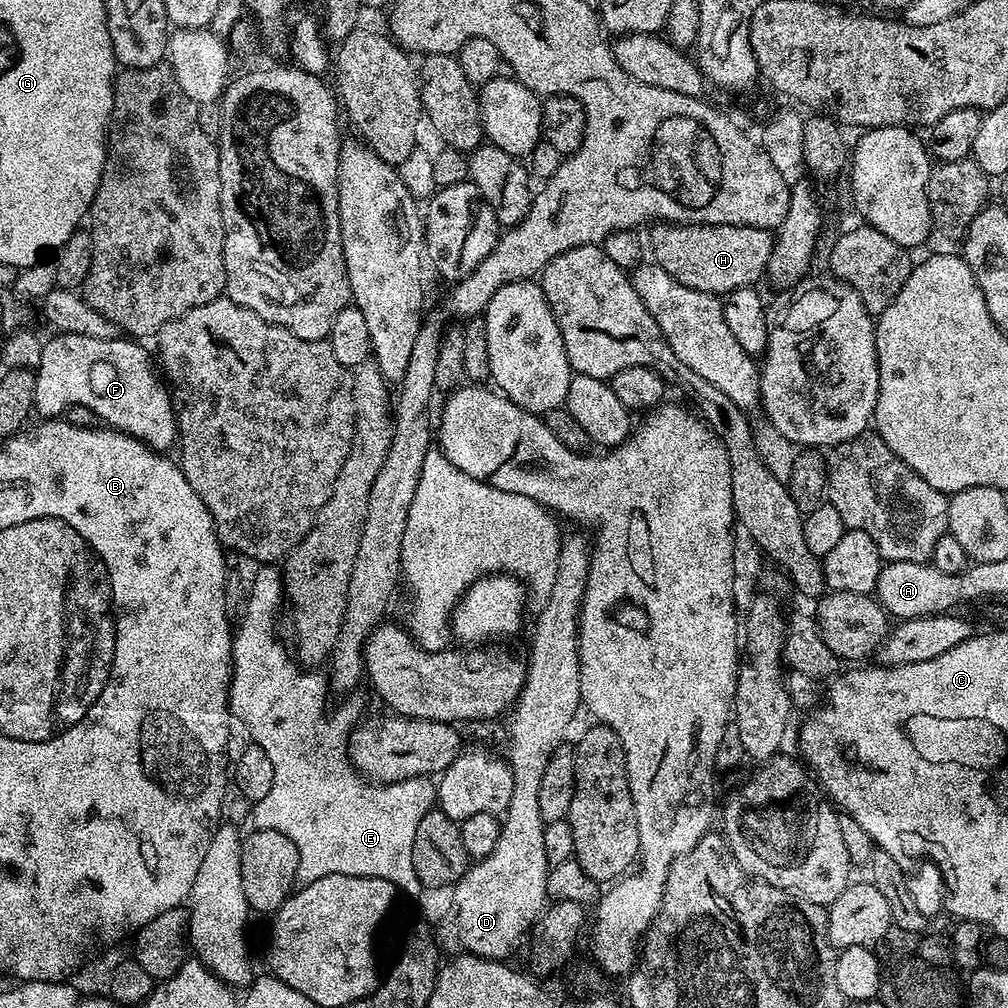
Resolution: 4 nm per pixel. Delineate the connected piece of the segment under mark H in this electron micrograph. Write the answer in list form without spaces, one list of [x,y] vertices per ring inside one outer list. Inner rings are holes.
[[[656,222],[651,225],[652,248],[650,244],[650,256],[655,263],[670,274],[682,286],[690,286],[699,292],[711,292],[713,296],[720,298],[729,292],[739,288],[753,287],[756,279],[763,277],[768,270],[770,254],[772,253],[773,233],[767,228],[751,228],[750,226],[738,226],[737,224],[669,224]]]

